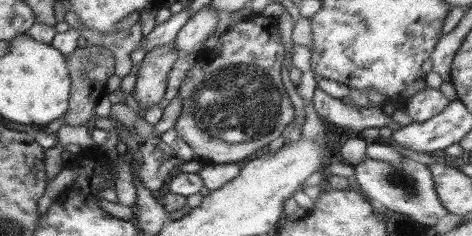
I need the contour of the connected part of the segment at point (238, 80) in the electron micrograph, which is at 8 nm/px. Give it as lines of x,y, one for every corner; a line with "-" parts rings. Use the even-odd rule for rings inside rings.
242,20
234,26
229,26
219,37
214,48
208,50
203,49
198,53
198,63
195,63
195,66
187,72
186,78
180,85
178,91
178,96
183,99
183,110
175,124
178,137
190,145
198,160
212,164
238,163
238,161
242,161
246,159
248,155
252,155
252,153
258,151
260,147
264,147
264,145
275,146
280,142
281,136
286,133
288,129
288,125
294,121
294,106
292,106
292,102
286,93
280,76
282,65
284,65
284,54
284,44
282,44
282,36
280,37
280,33
278,33
278,31
276,31
276,33
270,31
270,27
267,29
262,25
257,25
253,20

